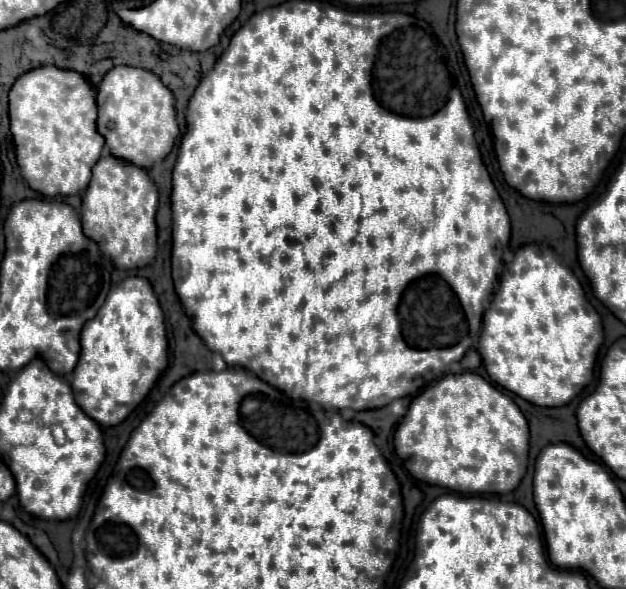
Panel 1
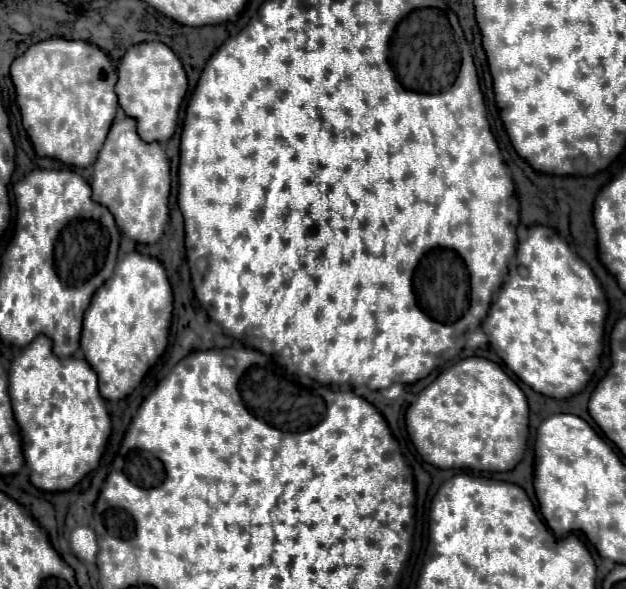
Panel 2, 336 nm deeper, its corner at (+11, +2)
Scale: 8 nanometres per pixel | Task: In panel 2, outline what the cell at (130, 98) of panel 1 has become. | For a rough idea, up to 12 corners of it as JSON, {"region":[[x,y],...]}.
{"region":[[163,42],[131,46],[115,92],[145,142],[167,142],[187,74]]}

